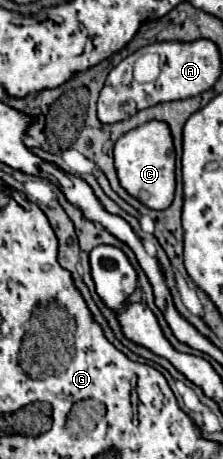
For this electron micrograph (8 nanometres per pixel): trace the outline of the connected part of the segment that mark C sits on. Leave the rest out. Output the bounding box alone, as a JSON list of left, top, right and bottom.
[114,120,176,210]

